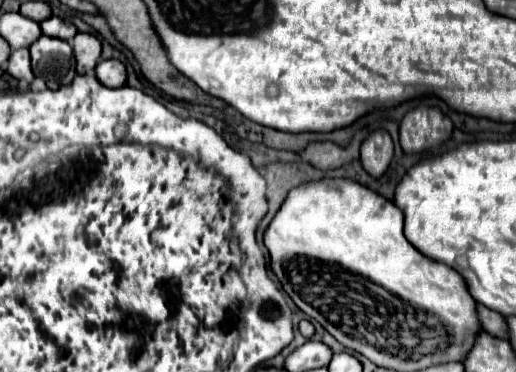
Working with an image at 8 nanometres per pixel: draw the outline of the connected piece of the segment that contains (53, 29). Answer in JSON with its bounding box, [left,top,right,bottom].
[40,16,78,42]

